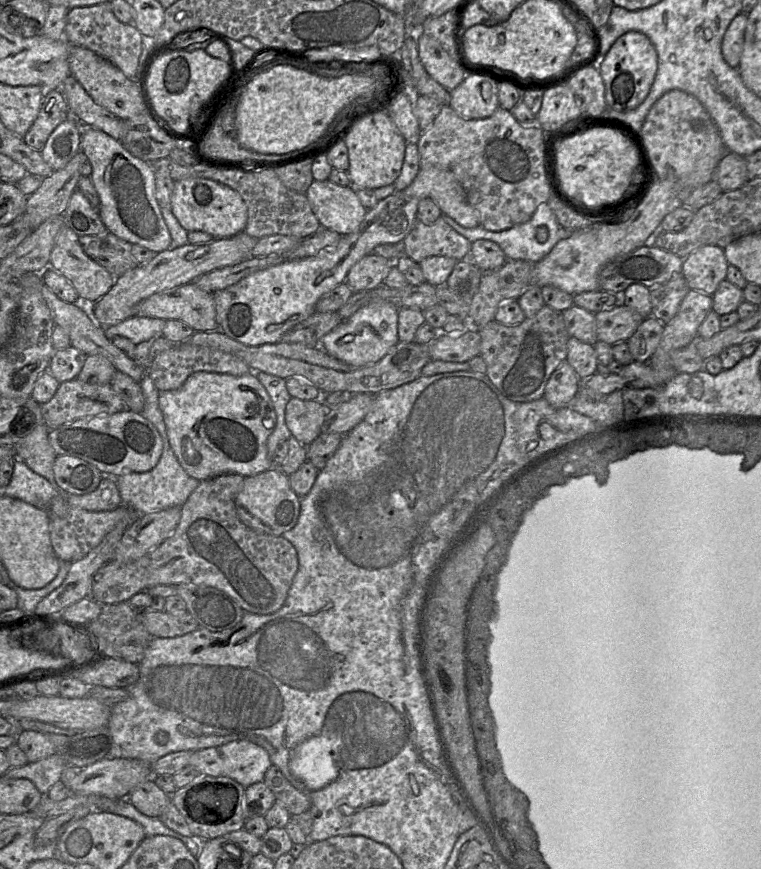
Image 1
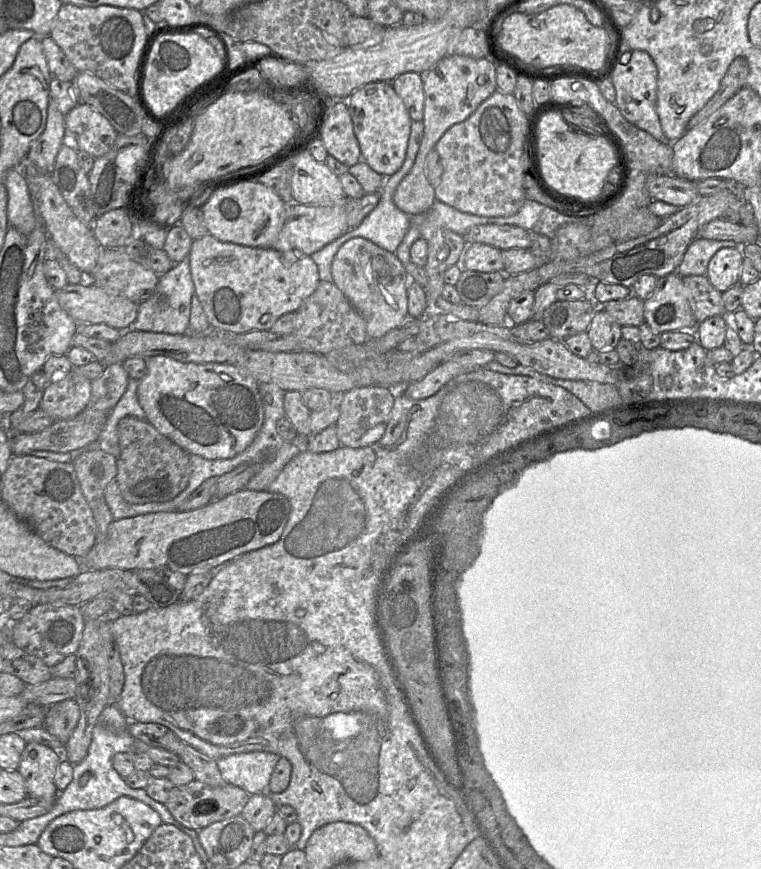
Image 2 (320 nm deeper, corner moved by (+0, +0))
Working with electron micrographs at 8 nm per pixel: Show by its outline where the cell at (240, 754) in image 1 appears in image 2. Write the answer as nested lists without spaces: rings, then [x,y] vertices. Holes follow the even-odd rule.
[[[252,751],[217,759],[217,765],[225,783],[240,787],[251,795],[268,792],[279,757],[271,752]]]

